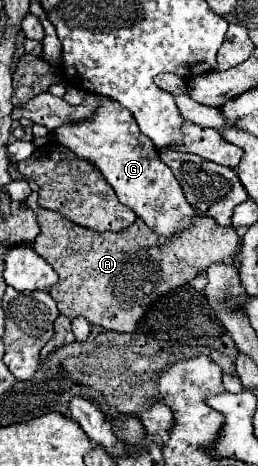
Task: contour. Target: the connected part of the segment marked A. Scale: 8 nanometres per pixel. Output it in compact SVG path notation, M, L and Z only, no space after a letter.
M32 191L26 201L27 206L37 213L39 227L41 227L41 235L35 239L33 249L41 257L45 257L59 273L59 283L49 289L51 297L57 301L59 313L65 315L67 319L75 319L83 315L85 319L91 319L91 325L101 325L111 331L123 331L123 333L137 331L143 315L157 301L157 297L161 297L161 293L187 285L213 263L233 263L241 245L235 227L221 227L219 223L215 223L215 219L207 215L195 217L195 227L179 231L171 237L155 235L141 219L137 219L133 225L117 233L111 231L97 233L93 229L79 227L67 221L61 213L39 207L37 200L38 193Z

